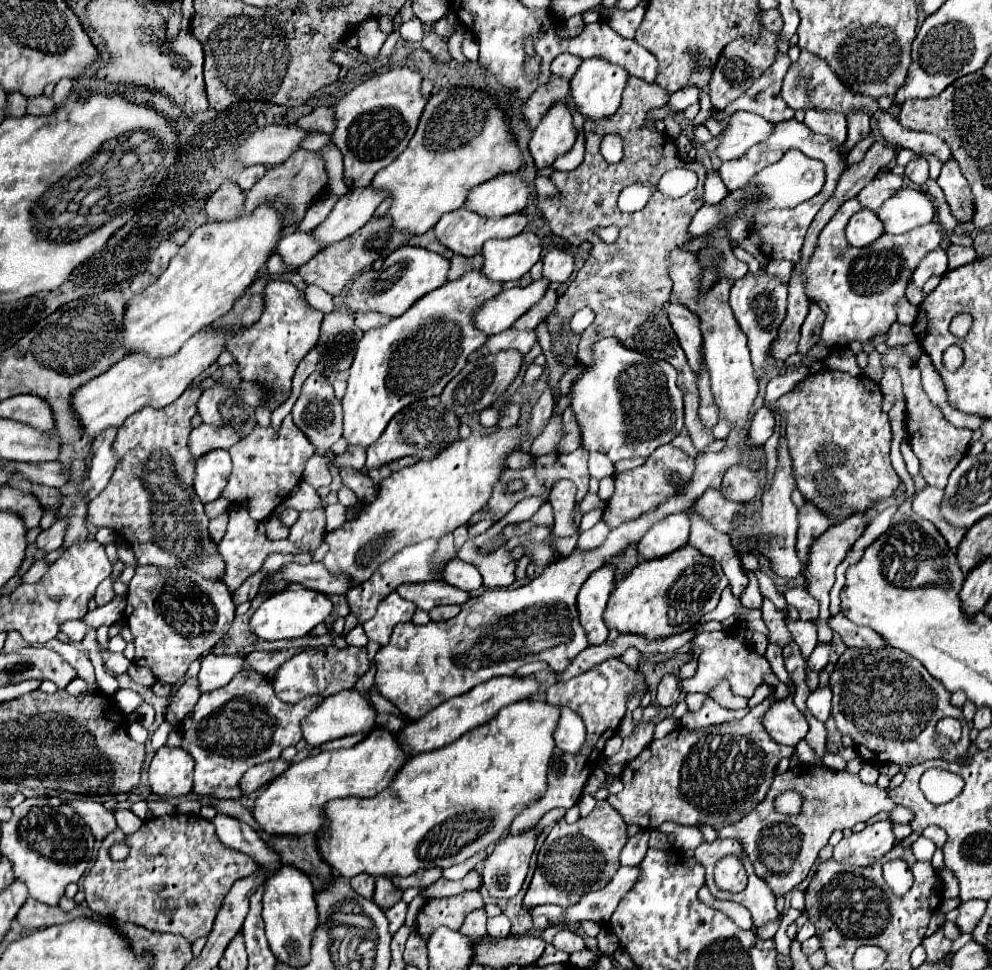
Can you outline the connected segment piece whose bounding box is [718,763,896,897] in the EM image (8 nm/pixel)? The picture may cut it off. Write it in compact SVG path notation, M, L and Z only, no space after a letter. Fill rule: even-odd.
M800 763L796 769L788 769L784 775L776 775L760 807L738 823L718 829L718 835L740 841L744 853L754 865L754 873L768 883L776 897L784 897L806 879L814 859L818 857L818 851L828 843L834 829L854 827L858 821L868 821L878 811L890 813L894 807L896 803L890 799L888 789L880 789L876 783L866 785L858 775L830 771L824 765ZM784 791L796 791L802 795L802 809L798 815L768 813L768 809L774 807L774 799ZM804 791L814 791L806 805Z

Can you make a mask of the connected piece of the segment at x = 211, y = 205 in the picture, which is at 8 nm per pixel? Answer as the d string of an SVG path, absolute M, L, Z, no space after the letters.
M224 181L220 189L210 195L206 203L206 213L216 221L234 219L244 211L244 201L246 201L244 191L234 181Z

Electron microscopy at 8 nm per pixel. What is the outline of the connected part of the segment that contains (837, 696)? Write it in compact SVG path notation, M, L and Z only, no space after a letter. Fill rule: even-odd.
M846 649L834 671L830 673L830 687L834 693L832 717L842 735L850 735L856 743L858 755L866 763L898 763L914 767L926 759L944 759L954 763L970 745L968 725L962 711L950 705L950 693L924 671L924 667L908 653L882 649ZM942 717L956 717L962 723L962 739L954 745L946 739L946 751L940 751L944 737L934 733L934 725Z

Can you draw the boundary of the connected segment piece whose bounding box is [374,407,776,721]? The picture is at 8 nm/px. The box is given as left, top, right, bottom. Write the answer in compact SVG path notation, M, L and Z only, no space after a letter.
M768 407L758 409L750 421L746 441L728 445L718 453L700 453L696 457L692 481L680 495L668 499L660 509L612 529L598 551L572 551L568 557L562 557L560 563L548 565L544 573L528 585L516 589L486 589L482 595L468 599L462 605L462 611L450 621L396 625L390 643L380 647L374 657L378 691L392 701L402 715L416 721L440 703L464 695L478 683L500 675L514 675L524 663L514 657L526 657L526 663L546 661L552 671L562 673L572 659L588 647L586 633L576 615L576 591L580 589L580 583L584 583L584 577L604 567L604 559L612 559L612 555L618 555L630 543L638 543L652 523L666 515L686 511L708 487L718 487L726 469L742 461L742 451L748 449L748 441L750 447L762 447L774 433L774 427L774 413Z

